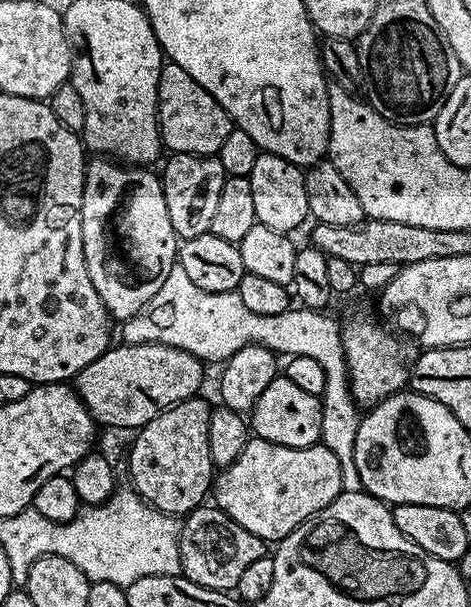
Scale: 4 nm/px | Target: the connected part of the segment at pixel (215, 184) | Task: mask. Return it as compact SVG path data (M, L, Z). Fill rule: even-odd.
M173 153L165 163L165 172L160 172L163 197L167 201L167 214L175 229L178 240L209 234L211 217L215 213L215 204L219 202L219 193L227 178L217 155L183 155Z

